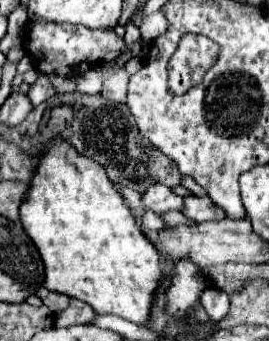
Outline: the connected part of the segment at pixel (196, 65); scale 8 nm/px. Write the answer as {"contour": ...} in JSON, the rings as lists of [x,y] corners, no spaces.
{"contour":[[[197,34],[183,36],[173,58],[169,60],[169,90],[171,94],[185,94],[189,88],[201,84],[205,72],[217,62],[219,48],[213,40]]]}

